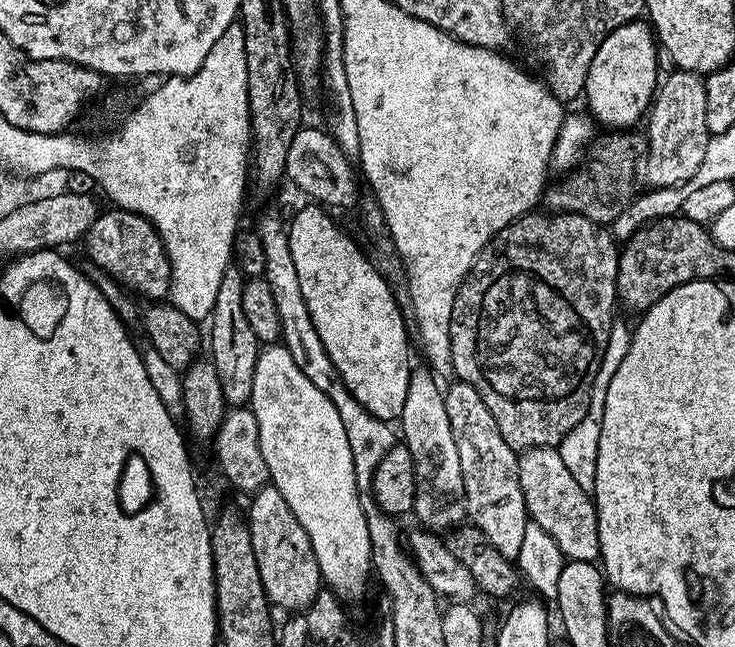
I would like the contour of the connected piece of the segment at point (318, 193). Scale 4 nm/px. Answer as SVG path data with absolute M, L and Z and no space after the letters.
M304 126L300 132L294 135L294 140L290 145L289 153L286 157L284 175L287 183L290 182L294 187L301 188L312 199L309 201L319 202L329 209L348 208L352 203L354 203L353 205L357 203L357 169L354 167L350 157L336 145L336 139L325 129L323 132L320 128Z

